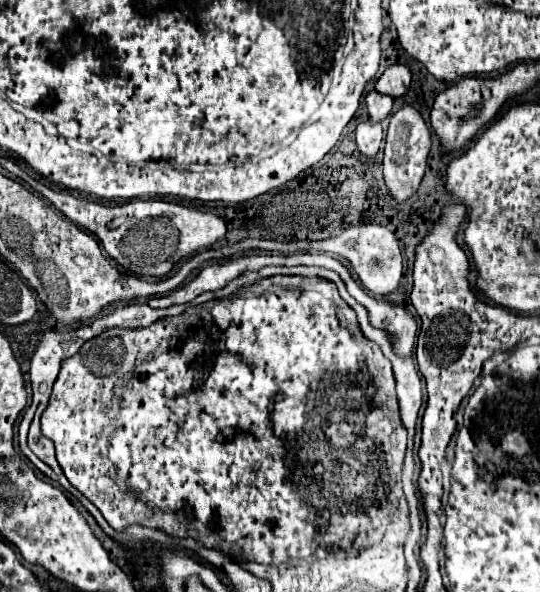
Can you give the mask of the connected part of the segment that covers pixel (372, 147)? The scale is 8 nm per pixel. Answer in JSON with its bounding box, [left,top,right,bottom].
[356,121,382,159]

